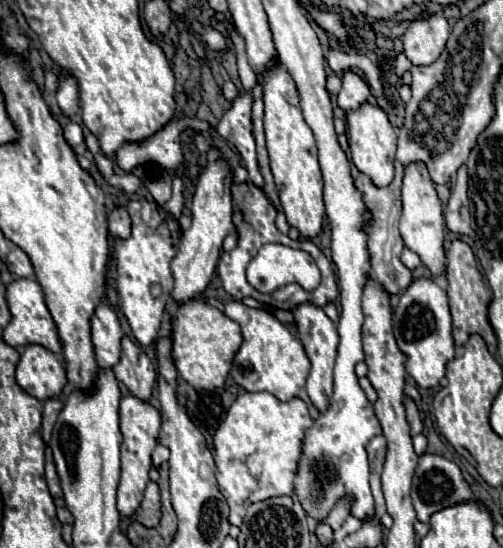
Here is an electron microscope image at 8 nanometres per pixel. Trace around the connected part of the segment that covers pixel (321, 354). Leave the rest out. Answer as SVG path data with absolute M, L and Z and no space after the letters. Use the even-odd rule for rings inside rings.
M315 304L297 306L297 310L293 310L293 316L299 326L299 338L305 346L305 354L311 362L311 372L307 376L307 394L309 394L313 406L317 408L317 412L323 414L327 410L327 406L331 402L331 394L333 394L333 364L335 364L335 354L337 354L337 344L339 344L337 328L325 316L325 312Z

